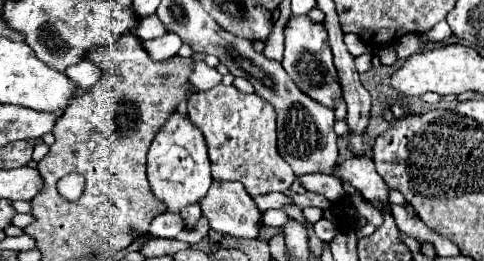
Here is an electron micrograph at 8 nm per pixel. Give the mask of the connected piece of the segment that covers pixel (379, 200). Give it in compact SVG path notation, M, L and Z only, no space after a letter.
M353 156L349 160L343 160L333 168L333 174L346 180L357 188L363 198L369 198L375 208L381 208L381 204L387 204L387 186L383 178L377 174L373 160L369 156Z

